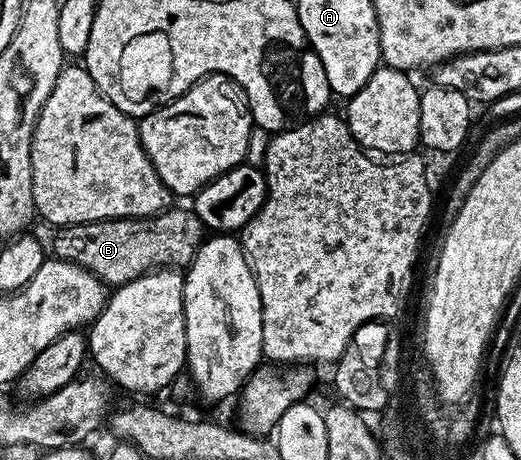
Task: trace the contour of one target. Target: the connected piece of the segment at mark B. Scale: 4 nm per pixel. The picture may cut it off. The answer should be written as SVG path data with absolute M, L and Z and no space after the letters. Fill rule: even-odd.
M175 207L141 219L103 219L59 228L52 239L52 247L50 243L51 254L84 267L112 289L147 271L183 268L191 263L197 248L204 242L206 228L195 211Z

